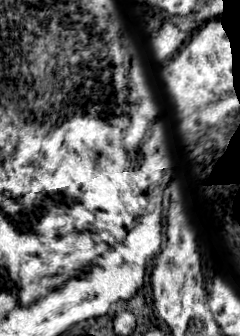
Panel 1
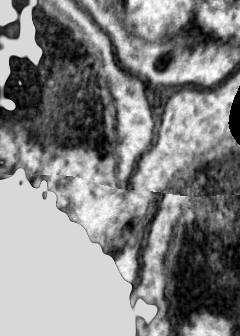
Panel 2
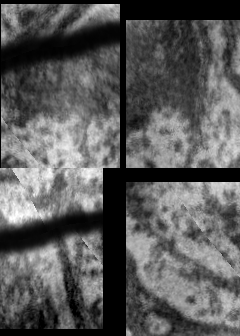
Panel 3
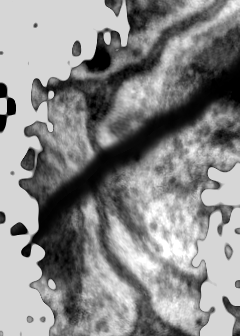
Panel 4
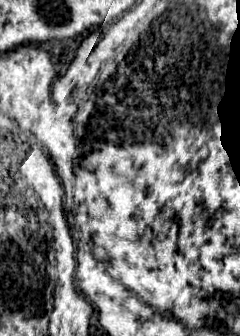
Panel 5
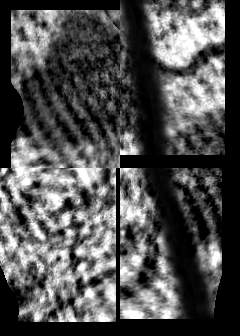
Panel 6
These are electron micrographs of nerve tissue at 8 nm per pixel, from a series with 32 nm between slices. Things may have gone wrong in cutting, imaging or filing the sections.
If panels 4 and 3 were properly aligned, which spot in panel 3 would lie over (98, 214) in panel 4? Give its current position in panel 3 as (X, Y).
(227, 37)

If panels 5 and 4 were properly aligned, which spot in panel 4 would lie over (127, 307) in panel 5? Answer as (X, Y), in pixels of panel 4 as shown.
(171, 285)

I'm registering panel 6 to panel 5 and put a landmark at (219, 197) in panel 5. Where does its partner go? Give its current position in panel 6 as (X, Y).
(8, 196)

